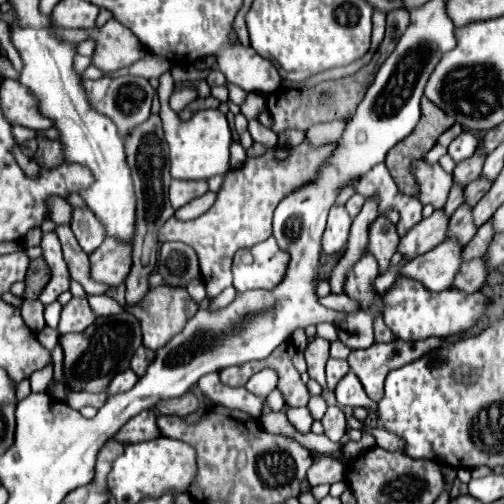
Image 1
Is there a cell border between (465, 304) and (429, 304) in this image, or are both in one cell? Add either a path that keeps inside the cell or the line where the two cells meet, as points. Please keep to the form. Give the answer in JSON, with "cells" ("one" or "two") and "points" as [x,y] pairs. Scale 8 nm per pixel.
{"cells":"one","points":[[462,309],[451,305]]}

